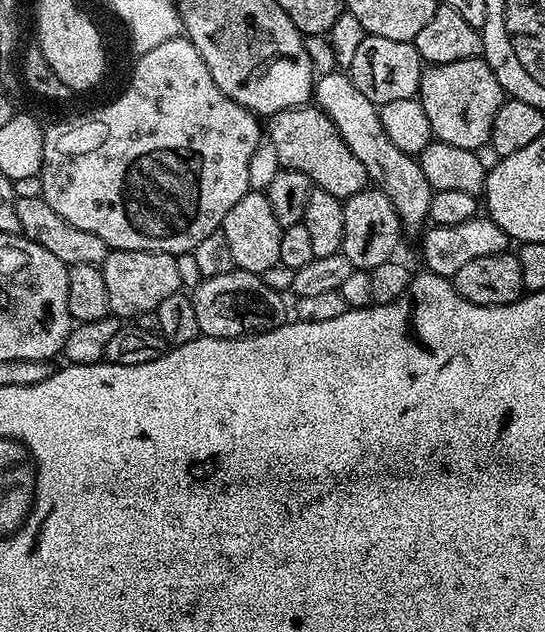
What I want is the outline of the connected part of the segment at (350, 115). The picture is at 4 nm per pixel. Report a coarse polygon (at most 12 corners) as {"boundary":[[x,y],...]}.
{"boundary":[[345,71],[323,74],[330,116],[401,227],[423,227],[434,191],[391,143],[378,107]]}

